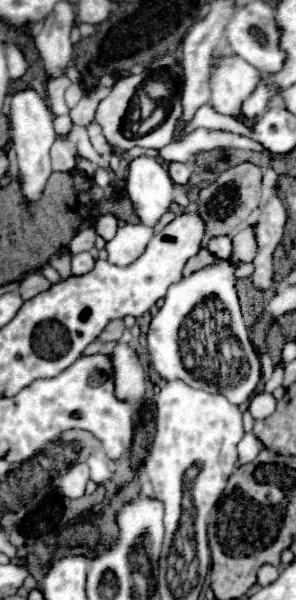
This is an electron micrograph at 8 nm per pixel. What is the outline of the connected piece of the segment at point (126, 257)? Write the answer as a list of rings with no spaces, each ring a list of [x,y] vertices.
[[[121,225],[117,229],[117,235],[105,243],[105,249],[109,253],[109,263],[113,265],[129,265],[133,263],[147,247],[149,239],[153,237],[153,229],[147,225]]]

